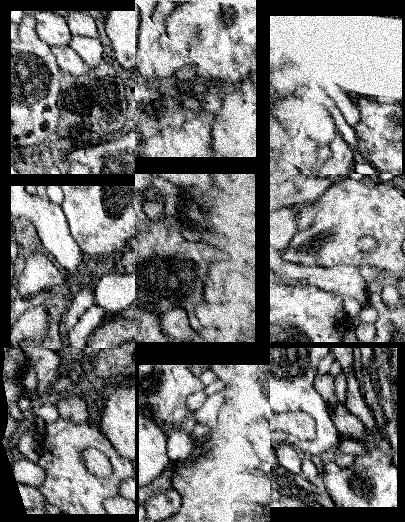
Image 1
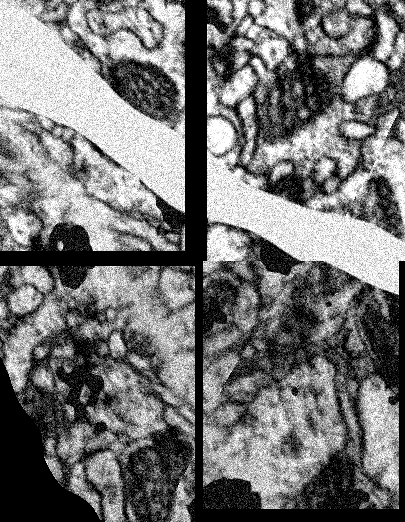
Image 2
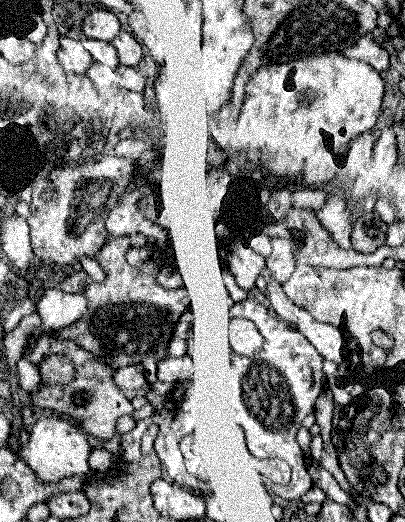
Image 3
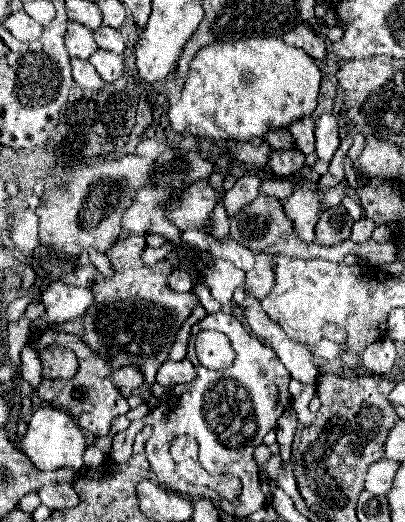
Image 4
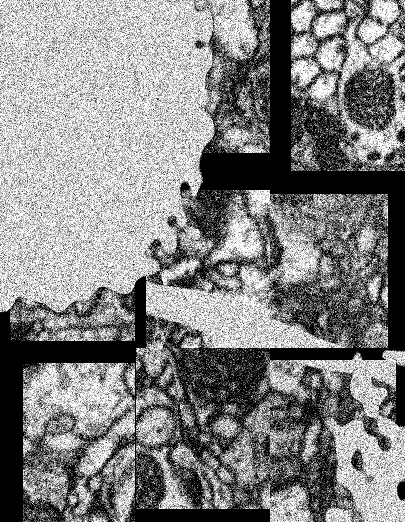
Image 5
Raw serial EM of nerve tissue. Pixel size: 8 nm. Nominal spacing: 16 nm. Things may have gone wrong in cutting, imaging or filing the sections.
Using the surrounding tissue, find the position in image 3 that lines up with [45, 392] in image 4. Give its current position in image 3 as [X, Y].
[45, 401]

